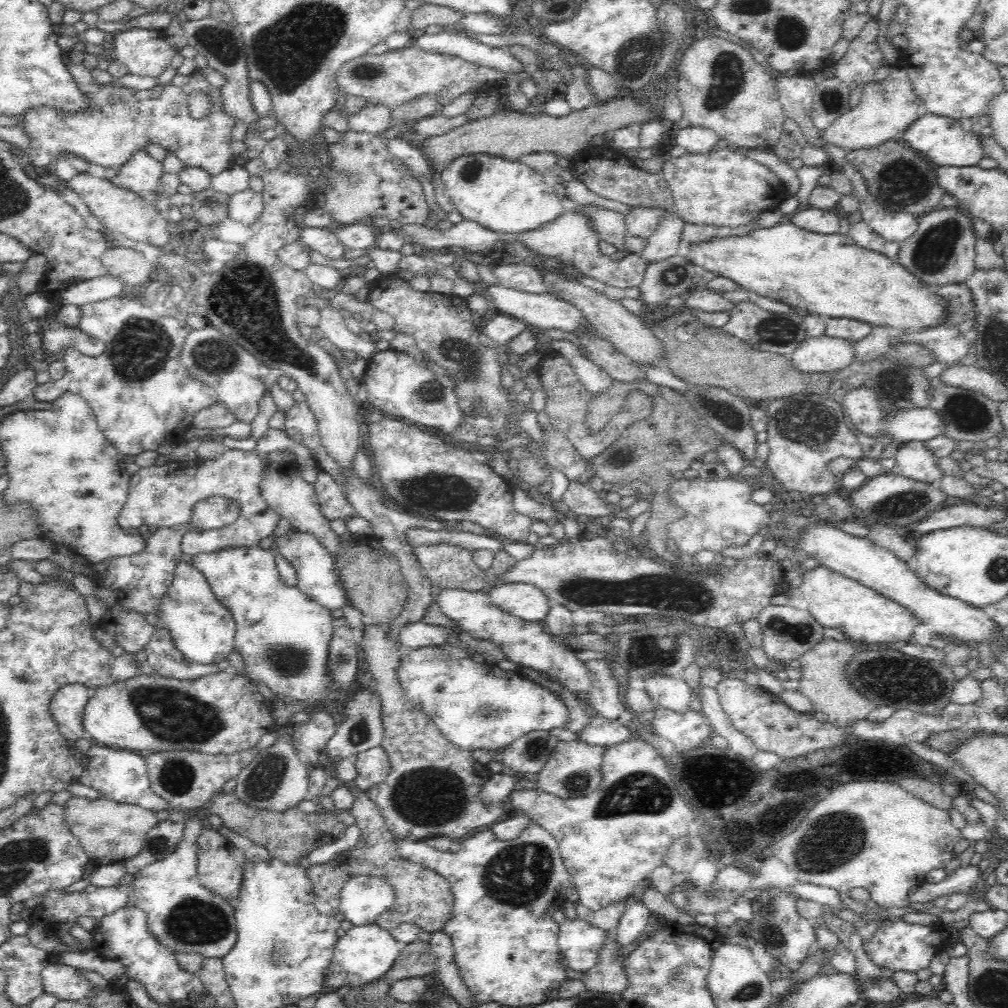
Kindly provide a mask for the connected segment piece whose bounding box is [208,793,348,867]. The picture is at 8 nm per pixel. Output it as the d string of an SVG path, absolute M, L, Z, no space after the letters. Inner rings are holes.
M214 794L210 801L210 814L216 814L222 819L222 826L229 828L236 834L246 836L256 845L264 846L270 850L274 857L288 864L288 866L300 867L300 860L306 860L316 848L332 844L340 836L344 836L346 828L332 812L318 809L313 813L304 813L298 807L286 810L286 812L270 812L257 810L242 804L233 794Z

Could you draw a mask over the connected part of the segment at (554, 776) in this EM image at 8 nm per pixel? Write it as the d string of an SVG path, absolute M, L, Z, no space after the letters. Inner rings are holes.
M582 740L560 742L556 752L550 756L548 764L538 773L534 790L546 792L556 798L578 798L582 795L589 796L601 781L601 758L604 746L592 746Z

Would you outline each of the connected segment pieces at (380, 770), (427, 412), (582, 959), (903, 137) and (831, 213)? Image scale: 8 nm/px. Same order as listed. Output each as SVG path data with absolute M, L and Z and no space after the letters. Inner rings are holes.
M374 747L354 759L356 765L356 786L366 791L377 784L380 784L391 771L391 764L385 750L381 747Z
M390 348L379 351L369 360L362 382L368 389L367 401L374 406L374 410L384 412L387 417L418 428L435 427L442 430L442 433L451 435L463 422L462 411L454 393L454 383L444 374L433 374L424 362L404 351Z
M578 918L565 921L560 928L558 947L566 957L569 973L577 976L596 966L605 937L603 930Z
M921 113L906 130L900 134L899 141L912 151L916 151L932 162L932 166L976 166L983 157L982 145L973 132L962 129L956 118L938 116L932 113Z
M804 208L797 210L791 222L798 228L818 234L832 234L843 230L843 223L835 210Z

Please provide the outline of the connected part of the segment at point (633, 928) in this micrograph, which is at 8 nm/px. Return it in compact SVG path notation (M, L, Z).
M628 901L618 927L618 941L627 946L646 928L651 912L642 901Z

